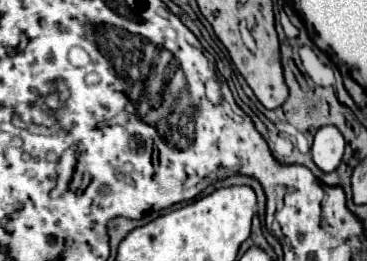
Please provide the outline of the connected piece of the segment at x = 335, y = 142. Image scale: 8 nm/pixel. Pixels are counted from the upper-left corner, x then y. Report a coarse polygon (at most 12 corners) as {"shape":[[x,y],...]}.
{"shape":[[337,127],[315,133],[311,157],[321,171],[335,171],[345,151]]}

